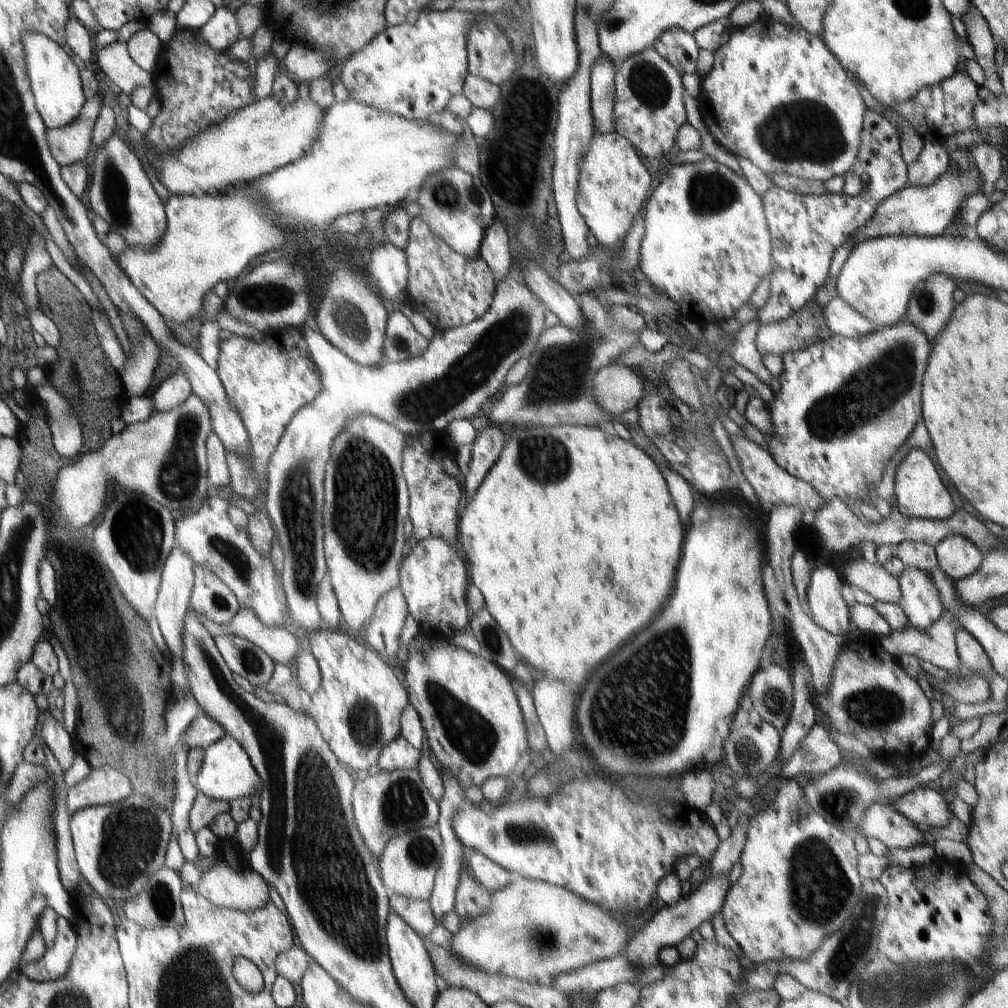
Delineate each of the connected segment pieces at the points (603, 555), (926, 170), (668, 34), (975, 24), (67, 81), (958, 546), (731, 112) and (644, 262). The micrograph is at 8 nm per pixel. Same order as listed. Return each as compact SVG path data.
M589 425L523 426L511 428L507 433L507 442L500 457L472 500L466 504L457 524L469 580L480 590L486 604L485 610L492 614L492 618L504 630L520 659L544 671L547 676L580 690L580 686L588 678L588 672L594 670L596 664L606 660L614 650L618 650L632 634L650 624L650 620L656 616L654 612L658 612L666 604L682 554L686 527L680 520L676 506L672 504L672 496L658 466L633 442L623 440L618 435L606 434L599 427Z
M928 142L923 145L922 152L916 162L908 168L909 186L930 186L948 170L950 156L942 144Z
M680 28L666 30L660 34L652 48L671 66L674 66L680 74L697 72L700 48L692 33Z
M969 1L968 6L970 6L968 12L961 19L961 31L972 50L974 50L978 64L984 70L986 78L984 88L990 94L1000 98L1004 95L1004 86L1002 86L995 66L995 52L997 49L994 38L992 38L992 32L990 32L990 26L976 4Z
M24 32L22 34L22 46L26 54L26 71L30 78L32 93L34 94L36 110L40 114L47 129L62 128L70 126L72 122L78 120L80 110L86 104L84 88L80 70L66 54L63 46L52 42L48 36L38 34L38 32Z
M950 534L935 547L938 565L949 578L960 581L974 574L982 563L982 553L960 534Z
M766 16L763 20L741 28L730 27L730 38L714 53L714 64L712 69L702 77L700 108L702 119L708 132L714 137L719 146L726 151L749 160L757 166L765 175L768 174L790 174L796 178L810 181L824 182L834 176L844 177L844 174L854 167L858 159L858 148L860 148L860 132L863 128L865 103L859 94L856 85L849 75L842 69L840 62L832 55L832 52L822 43L822 39L816 35L809 34L806 30L791 23L776 22L772 17Z
M707 157L705 160L696 163L684 165L674 165L668 170L668 173L662 180L661 185L652 192L652 196L647 200L645 216L645 234L640 248L640 264L637 275L647 282L651 283L654 290L662 290L672 302L682 304L682 300L688 302L688 306L704 306L710 310L712 318L716 318L718 323L727 318L735 318L735 314L739 308L747 304L752 294L756 290L758 283L764 278L770 278L773 272L774 263L772 254L772 238L770 238L770 228L766 222L765 202L761 196L756 194L755 190L748 184L748 180L744 176L736 174L733 170L723 164L719 164L715 160Z

